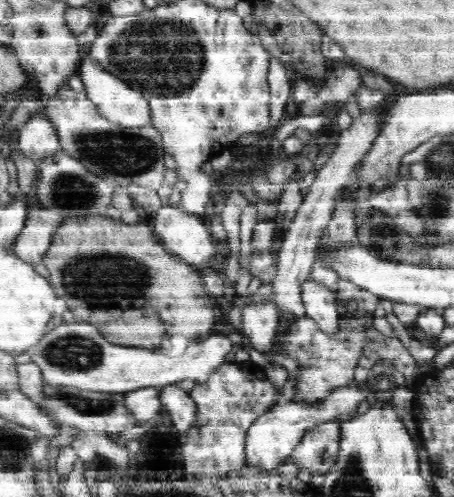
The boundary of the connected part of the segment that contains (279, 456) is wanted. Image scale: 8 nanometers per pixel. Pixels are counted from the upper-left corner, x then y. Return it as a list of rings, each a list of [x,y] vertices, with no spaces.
[[[379,380],[376,385],[367,386],[366,383],[352,382],[348,386],[340,386],[328,394],[318,404],[306,404],[296,400],[282,400],[266,414],[256,419],[248,429],[246,445],[246,463],[248,467],[258,471],[270,471],[278,469],[287,459],[291,458],[293,451],[298,447],[302,436],[311,427],[322,425],[336,418],[340,413],[354,413],[362,400],[372,400],[373,394],[384,389],[384,380]]]

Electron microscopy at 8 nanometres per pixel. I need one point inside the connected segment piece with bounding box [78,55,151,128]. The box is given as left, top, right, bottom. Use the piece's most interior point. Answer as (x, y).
(115, 100)

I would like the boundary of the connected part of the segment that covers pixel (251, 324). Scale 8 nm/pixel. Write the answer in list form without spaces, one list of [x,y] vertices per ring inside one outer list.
[[[254,299],[250,305],[245,305],[242,309],[242,329],[240,332],[244,336],[245,342],[250,344],[258,352],[272,355],[274,348],[274,337],[278,335],[277,306],[274,301],[260,301]]]

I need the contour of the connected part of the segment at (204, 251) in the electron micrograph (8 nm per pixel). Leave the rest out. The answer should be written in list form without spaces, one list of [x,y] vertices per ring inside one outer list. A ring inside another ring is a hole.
[[[162,205],[154,218],[154,230],[170,252],[178,254],[191,266],[204,266],[218,252],[222,254],[203,219],[180,206]]]

